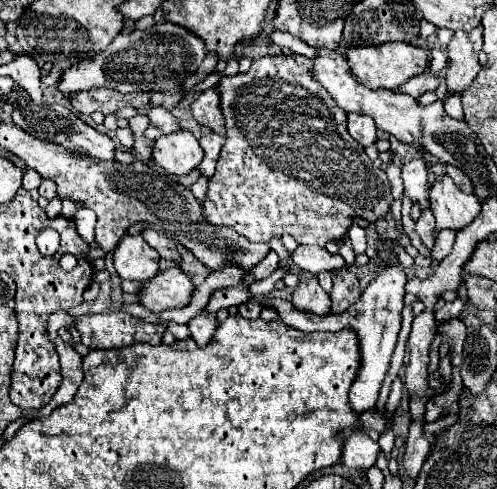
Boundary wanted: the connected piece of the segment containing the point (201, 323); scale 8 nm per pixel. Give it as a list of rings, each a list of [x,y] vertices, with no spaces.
[[[199,314],[189,322],[189,332],[191,332],[191,338],[197,342],[197,346],[207,346],[213,332],[217,330],[217,326],[219,326],[219,322],[213,316]]]

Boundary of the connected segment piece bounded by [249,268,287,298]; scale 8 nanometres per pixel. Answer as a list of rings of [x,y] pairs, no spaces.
[[[275,270],[269,278],[265,278],[265,280],[261,280],[261,282],[253,282],[253,284],[249,284],[249,292],[251,292],[251,298],[263,298],[263,296],[269,296],[273,290],[275,290],[275,282],[279,280],[279,278],[283,278],[287,272],[285,270]]]

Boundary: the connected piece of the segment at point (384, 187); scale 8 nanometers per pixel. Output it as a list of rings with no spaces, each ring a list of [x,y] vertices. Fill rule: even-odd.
[[[281,54],[253,60],[245,74],[221,76],[215,90],[221,98],[227,140],[221,148],[215,174],[209,178],[209,190],[203,202],[207,222],[217,226],[231,224],[251,242],[269,242],[271,238],[291,234],[299,244],[325,248],[329,242],[343,242],[355,220],[365,218],[369,224],[377,224],[391,210],[393,196],[387,174],[381,168],[375,168],[367,158],[365,148],[351,138],[347,132],[345,110],[337,108],[329,92],[311,78],[309,70],[309,58],[299,54]],[[285,78],[301,78],[301,82],[297,86],[245,86],[285,84]]]

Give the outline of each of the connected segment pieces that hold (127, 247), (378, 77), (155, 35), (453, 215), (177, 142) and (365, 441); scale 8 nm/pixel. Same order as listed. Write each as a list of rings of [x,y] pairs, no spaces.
[[[141,234],[123,236],[113,252],[117,274],[123,280],[151,280],[159,272],[159,254],[153,250]]]
[[[389,42],[389,44],[379,44],[379,46],[361,46],[361,48],[347,48],[345,52],[347,64],[353,72],[353,76],[365,84],[367,88],[389,88],[397,90],[399,84],[407,82],[409,78],[421,74],[429,62],[429,56],[413,44],[407,42]]]
[[[163,22],[147,30],[117,34],[105,52],[81,60],[79,64],[73,64],[69,70],[65,70],[57,84],[57,90],[65,98],[91,88],[117,88],[117,92],[121,94],[175,92],[185,86],[185,80],[193,72],[197,72],[205,56],[207,46],[199,36],[195,36],[187,28],[181,28],[179,24]]]
[[[449,176],[435,180],[429,194],[431,210],[437,218],[437,232],[443,228],[463,228],[467,226],[481,210],[481,204],[473,194],[463,194]]]
[[[189,130],[165,134],[153,142],[153,162],[169,174],[189,174],[201,158],[203,150]]]
[[[341,430],[337,434],[343,440],[343,452],[341,452],[341,462],[349,468],[371,468],[377,460],[379,444],[371,440],[365,432],[361,430]]]

